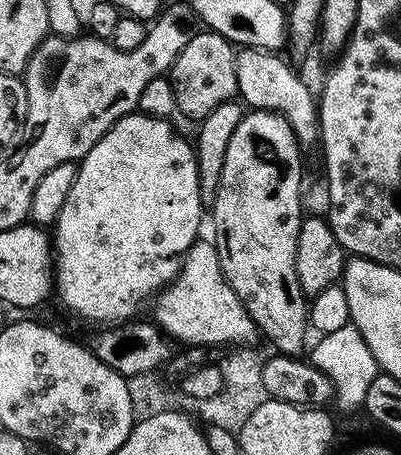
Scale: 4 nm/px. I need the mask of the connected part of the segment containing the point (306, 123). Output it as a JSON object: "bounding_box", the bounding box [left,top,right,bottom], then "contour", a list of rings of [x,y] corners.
{"bounding_box":[236,47,319,148],"contour":[[[243,47],[236,54],[236,85],[241,102],[255,111],[275,111],[290,122],[294,135],[303,148],[319,142],[318,104],[310,87],[282,60],[281,54]]]}

